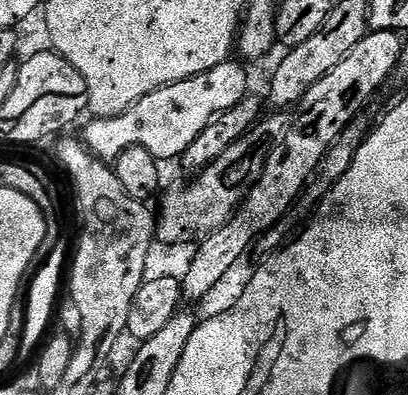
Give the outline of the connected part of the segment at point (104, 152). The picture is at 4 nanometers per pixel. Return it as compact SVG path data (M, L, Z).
M228 59L204 74L196 74L187 80L164 86L160 90L140 98L140 102L136 102L128 111L122 112L118 116L91 119L91 124L86 128L86 136L84 135L86 147L94 155L107 162L117 160L120 154L124 154L124 150L141 144L144 146L144 150L151 152L160 162L167 162L166 160L172 159L173 156L174 159L181 157L182 152L188 150L188 146L192 146L192 142L196 142L200 130L207 128L215 118L224 115L228 110L232 110L232 106L236 106L246 99L248 95L246 87L249 86L250 80L246 77L245 70L234 63L233 59Z

